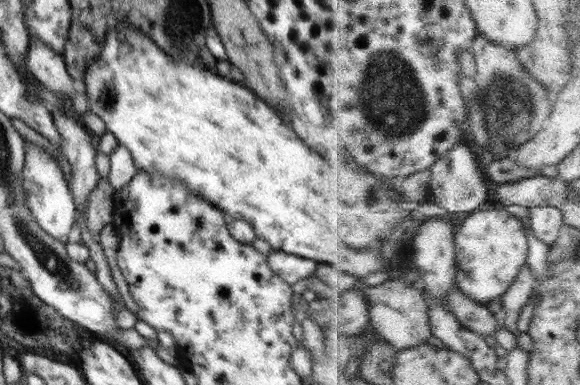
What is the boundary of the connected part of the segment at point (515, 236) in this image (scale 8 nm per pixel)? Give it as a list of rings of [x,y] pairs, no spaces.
[[[507,209],[472,213],[456,233],[460,288],[484,306],[502,299],[529,265],[530,233],[526,224]]]

